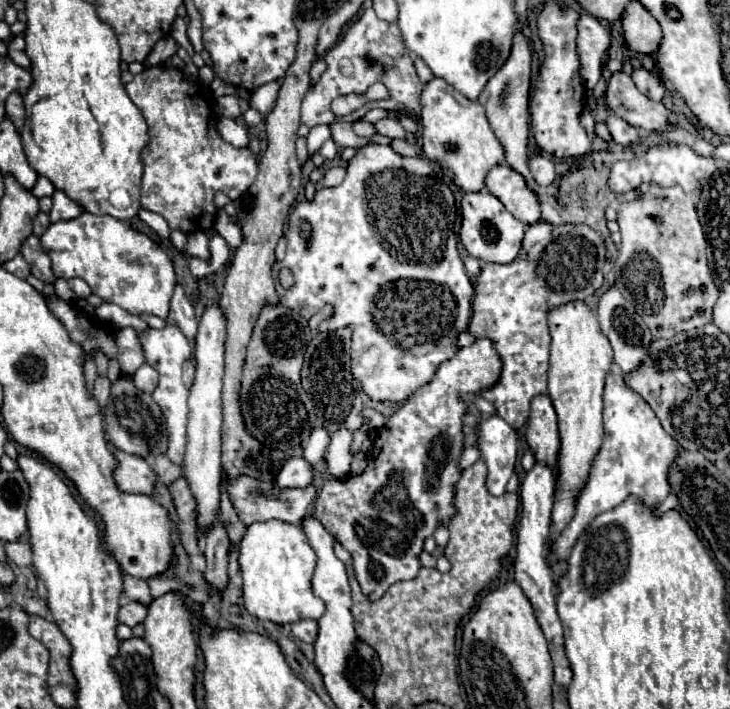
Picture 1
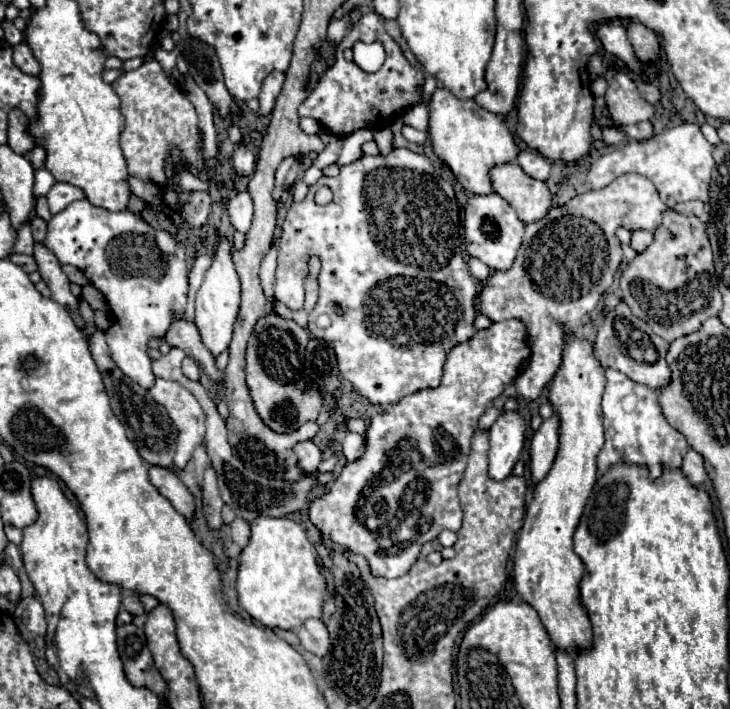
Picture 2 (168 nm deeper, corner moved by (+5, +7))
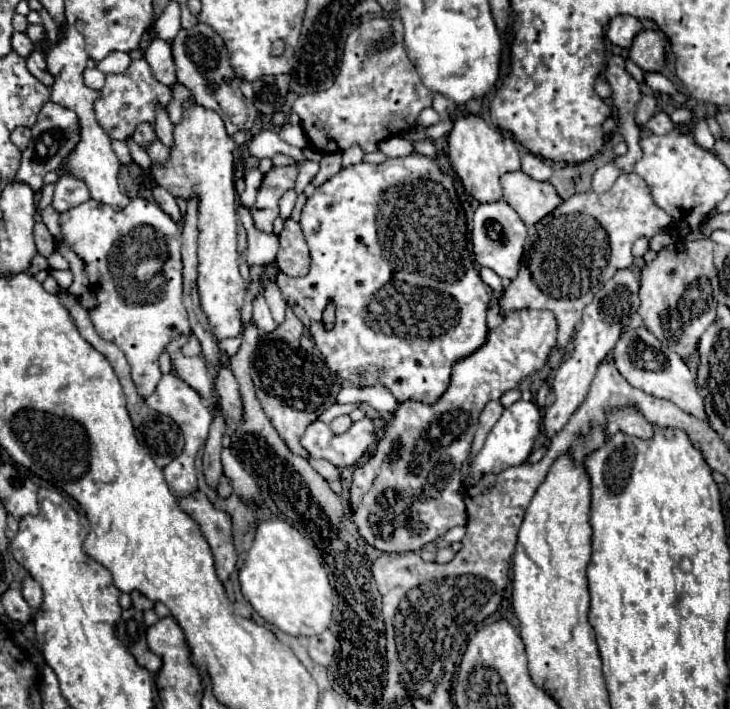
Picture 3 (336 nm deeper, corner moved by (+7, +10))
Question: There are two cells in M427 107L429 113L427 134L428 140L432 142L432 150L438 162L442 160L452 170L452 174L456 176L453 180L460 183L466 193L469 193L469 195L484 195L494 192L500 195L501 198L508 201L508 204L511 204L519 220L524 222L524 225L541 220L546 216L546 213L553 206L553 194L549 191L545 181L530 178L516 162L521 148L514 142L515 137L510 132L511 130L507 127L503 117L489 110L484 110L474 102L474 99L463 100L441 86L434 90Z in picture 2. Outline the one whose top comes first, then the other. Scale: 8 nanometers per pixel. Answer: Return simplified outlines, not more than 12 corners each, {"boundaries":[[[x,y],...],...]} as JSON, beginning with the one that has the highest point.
{"boundaries":[[[441,86],[428,140],[469,195],[521,149],[504,118]],[[516,161],[492,166],[493,192],[524,225],[553,206],[545,181]]]}

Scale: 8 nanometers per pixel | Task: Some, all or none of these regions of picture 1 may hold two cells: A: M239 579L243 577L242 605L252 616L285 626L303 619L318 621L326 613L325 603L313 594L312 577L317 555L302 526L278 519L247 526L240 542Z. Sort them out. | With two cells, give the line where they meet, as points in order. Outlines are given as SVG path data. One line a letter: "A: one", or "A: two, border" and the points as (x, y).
A: one

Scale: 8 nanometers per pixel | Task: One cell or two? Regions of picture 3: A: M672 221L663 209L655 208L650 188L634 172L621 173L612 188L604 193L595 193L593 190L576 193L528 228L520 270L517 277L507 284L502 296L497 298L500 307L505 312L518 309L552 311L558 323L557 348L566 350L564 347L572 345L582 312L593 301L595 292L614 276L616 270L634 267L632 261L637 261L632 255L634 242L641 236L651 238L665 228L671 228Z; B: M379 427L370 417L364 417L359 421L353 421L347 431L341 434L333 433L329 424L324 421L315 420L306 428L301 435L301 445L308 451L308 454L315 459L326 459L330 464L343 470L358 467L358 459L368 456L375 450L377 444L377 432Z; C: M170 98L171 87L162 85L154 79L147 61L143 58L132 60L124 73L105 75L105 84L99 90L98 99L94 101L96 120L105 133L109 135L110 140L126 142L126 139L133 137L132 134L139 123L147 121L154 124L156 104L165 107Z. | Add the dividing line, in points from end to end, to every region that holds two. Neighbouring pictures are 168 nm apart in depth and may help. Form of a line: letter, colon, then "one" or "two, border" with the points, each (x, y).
A: one
B: one
C: one

